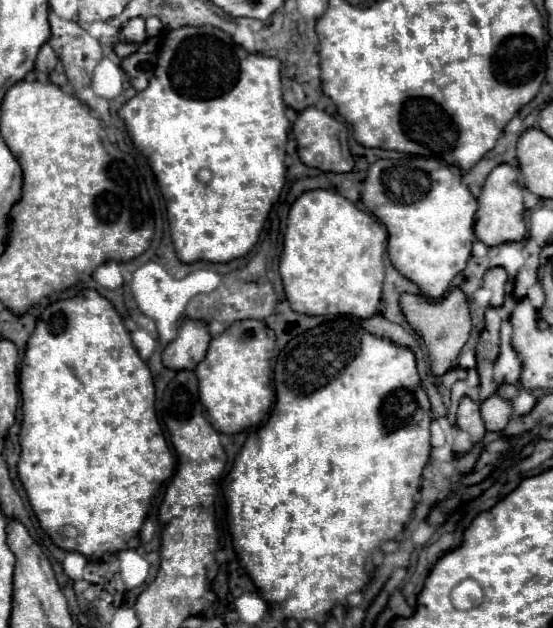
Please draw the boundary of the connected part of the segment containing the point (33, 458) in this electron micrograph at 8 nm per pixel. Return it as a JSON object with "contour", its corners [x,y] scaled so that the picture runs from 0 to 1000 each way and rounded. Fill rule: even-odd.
{"contour":[[[156,459],[141,465],[134,475],[105,478],[76,494],[76,500],[65,510],[65,522],[47,548],[43,573],[36,580],[36,631],[40,631],[40,672],[36,672],[36,732],[33,732],[33,755],[43,771],[43,780],[51,787],[51,796],[72,828],[72,838],[90,850],[90,857],[116,876],[145,879],[152,885],[174,885],[184,889],[192,879],[206,882],[228,873],[250,873],[253,869],[253,841],[264,825],[264,812],[271,803],[271,793],[278,783],[293,774],[297,764],[304,764],[315,755],[318,732],[297,701],[293,682],[282,666],[278,653],[278,608],[275,596],[268,589],[268,580],[250,567],[235,529],[224,522],[217,500],[206,494],[206,487],[181,471],[174,462]]]}

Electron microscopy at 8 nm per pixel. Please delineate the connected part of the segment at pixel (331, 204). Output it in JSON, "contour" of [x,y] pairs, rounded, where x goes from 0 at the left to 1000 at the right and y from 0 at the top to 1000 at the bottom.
{"contour":[[[586,299],[542,309],[524,328],[521,360],[514,373],[514,398],[506,408],[506,439],[528,494],[557,503],[637,500],[644,506],[669,506],[673,500],[680,500],[694,449],[691,408],[698,398],[698,382],[698,363],[676,344],[647,334],[622,312]]]}

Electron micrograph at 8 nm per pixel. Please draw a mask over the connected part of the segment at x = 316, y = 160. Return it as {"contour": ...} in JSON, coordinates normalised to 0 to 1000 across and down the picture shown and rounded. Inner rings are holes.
{"contour":[[[553,172],[539,182],[539,191],[532,194],[532,217],[539,226],[539,245],[542,255],[553,264],[564,268],[579,268],[586,274],[633,274],[640,268],[640,255],[633,248],[629,239],[629,226],[626,226],[626,204],[618,194],[608,194],[600,185],[593,185],[586,175],[571,175],[571,172]],[[550,201],[557,201],[550,207]],[[611,204],[618,204],[615,210],[615,223],[608,220]]]}

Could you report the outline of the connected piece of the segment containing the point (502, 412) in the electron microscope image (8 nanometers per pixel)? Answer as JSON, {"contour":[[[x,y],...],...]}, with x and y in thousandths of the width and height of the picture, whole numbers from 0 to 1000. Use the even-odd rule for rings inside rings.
{"contour":[[[897,624],[868,643],[868,656],[872,656],[872,669],[879,675],[879,685],[908,688],[922,669],[922,662],[926,662],[926,640],[911,637]]]}

